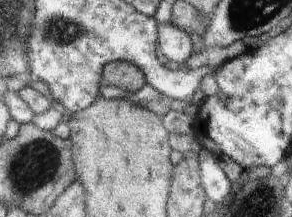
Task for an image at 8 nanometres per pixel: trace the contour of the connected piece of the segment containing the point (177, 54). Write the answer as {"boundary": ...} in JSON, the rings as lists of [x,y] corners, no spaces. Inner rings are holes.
{"boundary":[[[172,22],[161,24],[160,46],[169,60],[178,62],[181,66],[196,54],[191,34],[176,27]]]}

